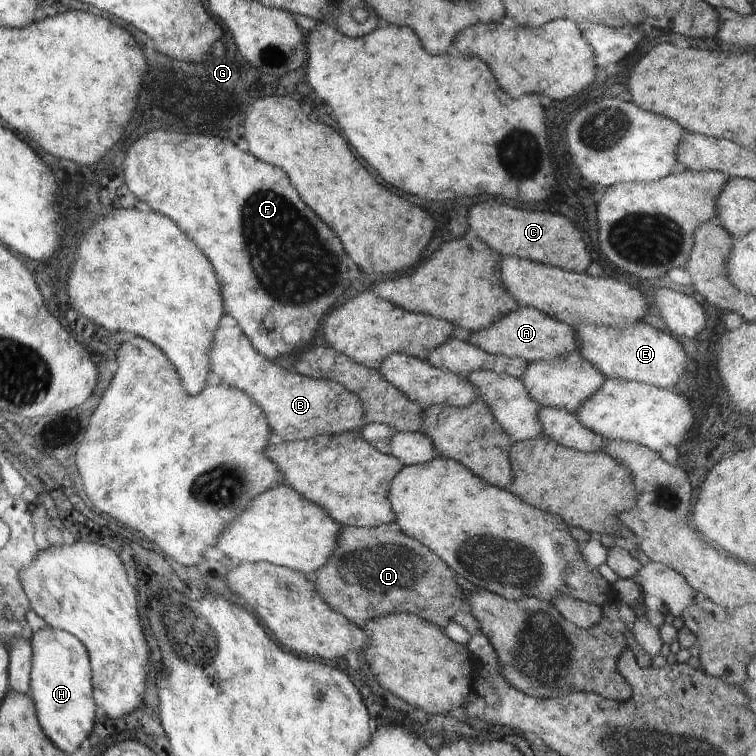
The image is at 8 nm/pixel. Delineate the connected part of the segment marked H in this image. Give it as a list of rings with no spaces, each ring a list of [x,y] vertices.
[[[50,626],[31,636],[32,666],[29,680],[29,695],[34,702],[40,728],[48,740],[64,754],[72,754],[76,746],[88,738],[94,726],[94,702],[92,702],[92,670],[84,644],[64,632]]]

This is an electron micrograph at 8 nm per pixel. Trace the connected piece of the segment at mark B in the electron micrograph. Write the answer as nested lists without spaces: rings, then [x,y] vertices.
[[[236,320],[230,326],[220,326],[214,332],[214,344],[210,352],[212,372],[222,378],[223,384],[248,392],[260,408],[264,408],[266,420],[280,441],[310,440],[315,436],[340,436],[346,432],[361,434],[367,425],[364,404],[341,384],[328,379],[315,379],[287,370],[256,352],[248,336],[240,330]]]

